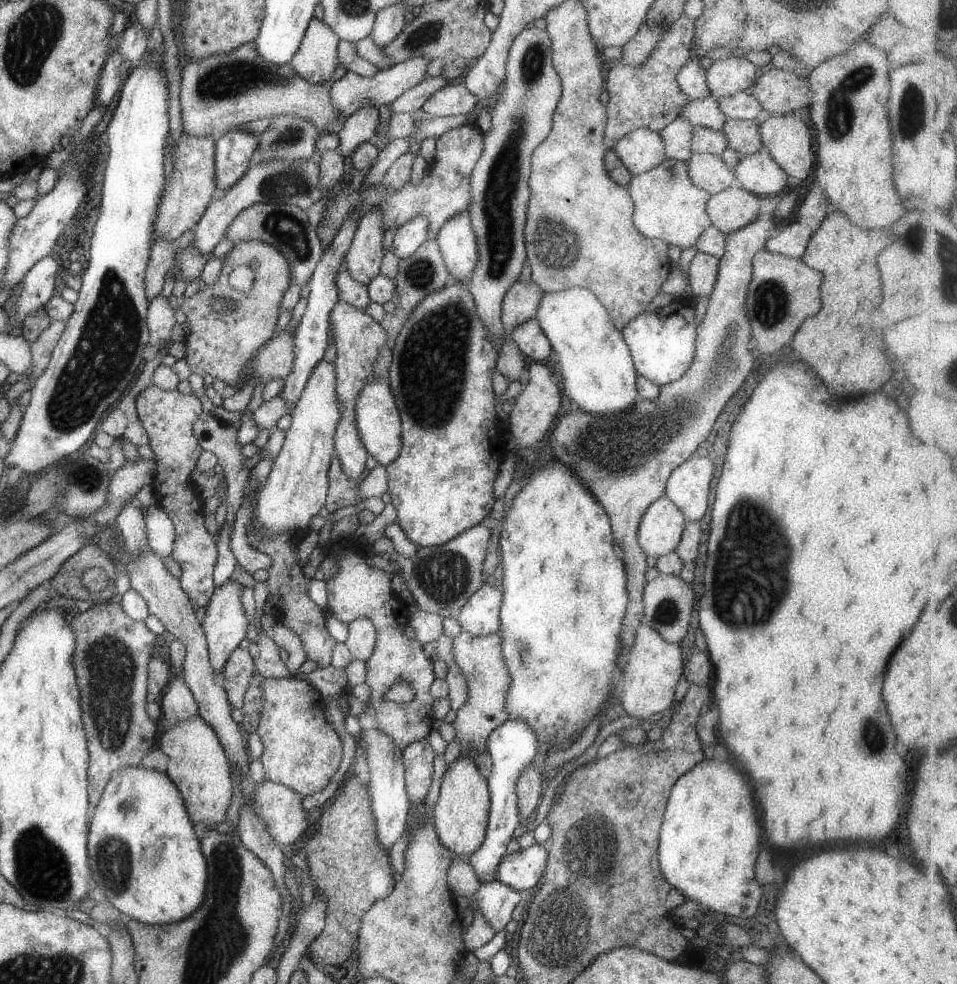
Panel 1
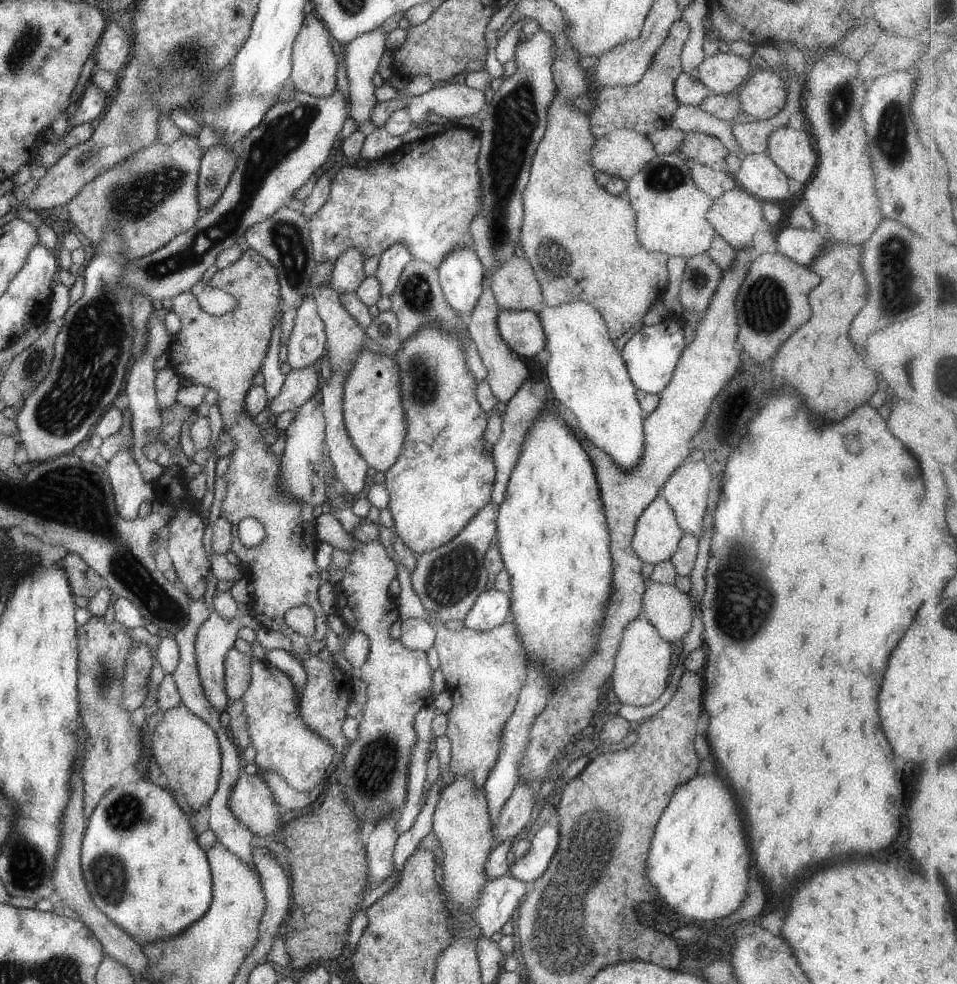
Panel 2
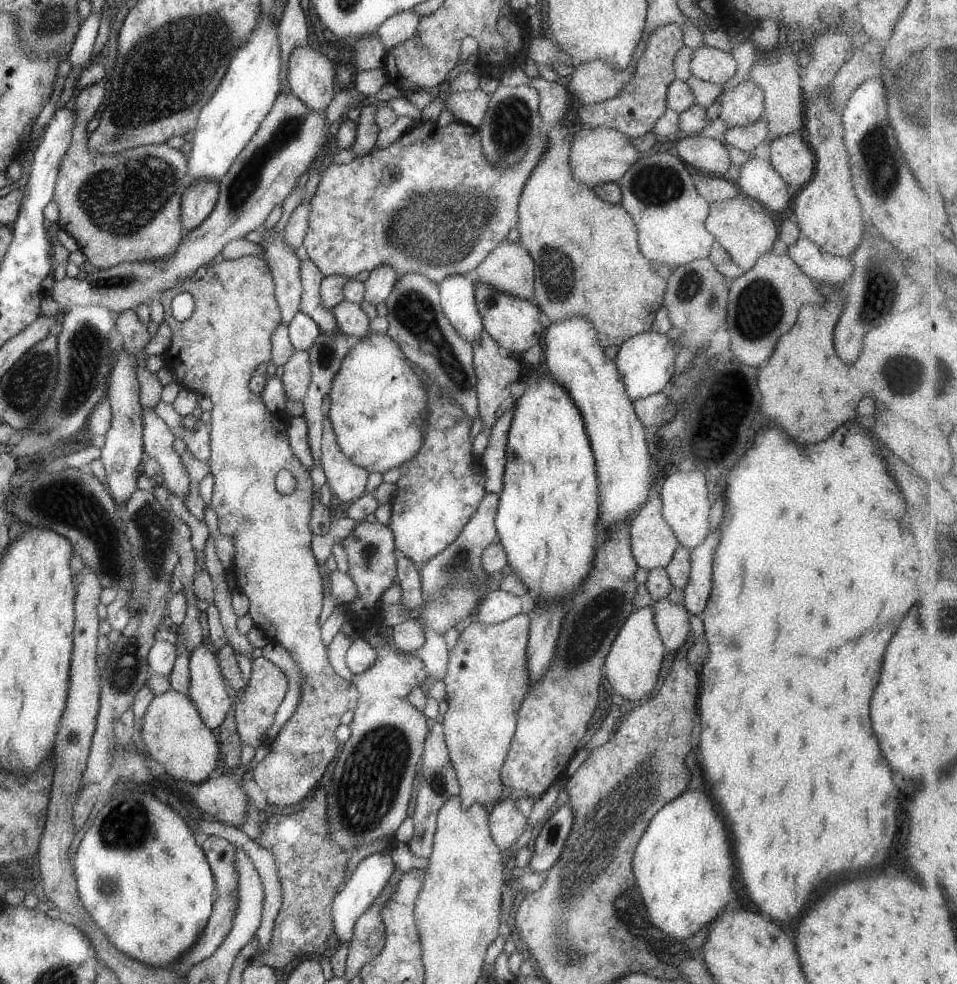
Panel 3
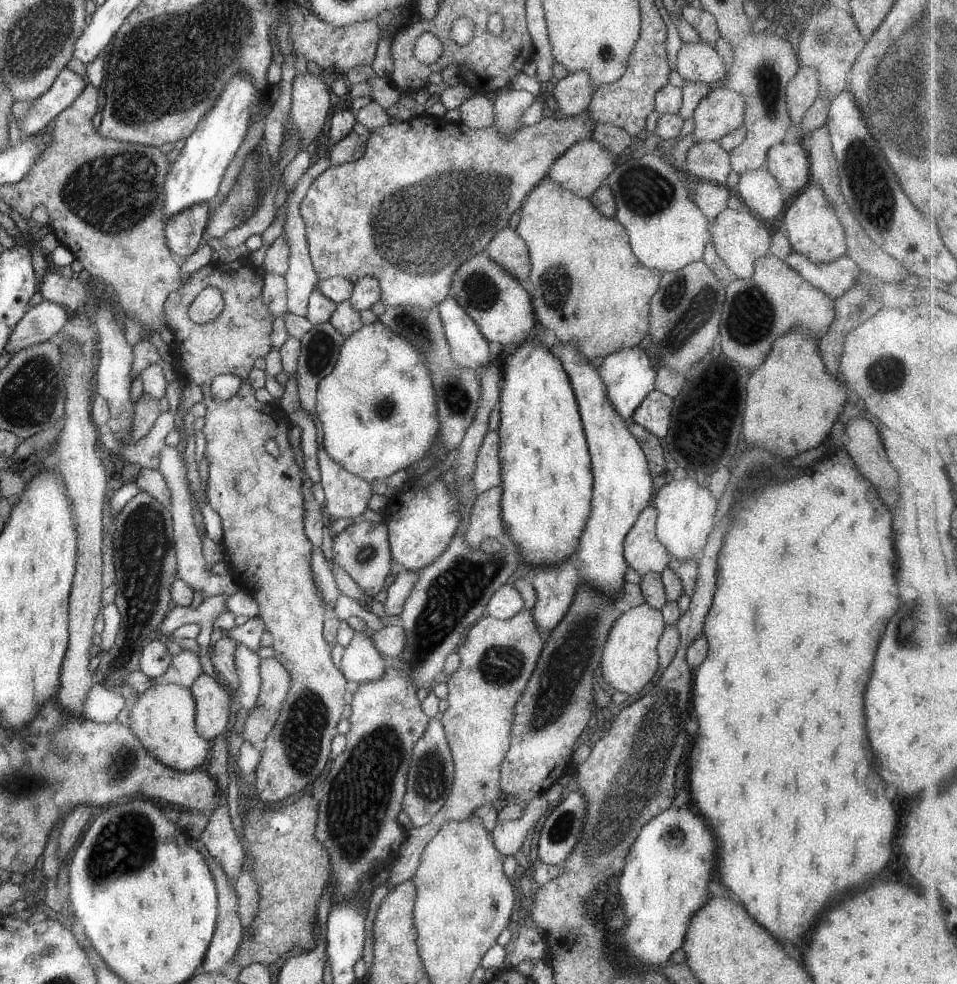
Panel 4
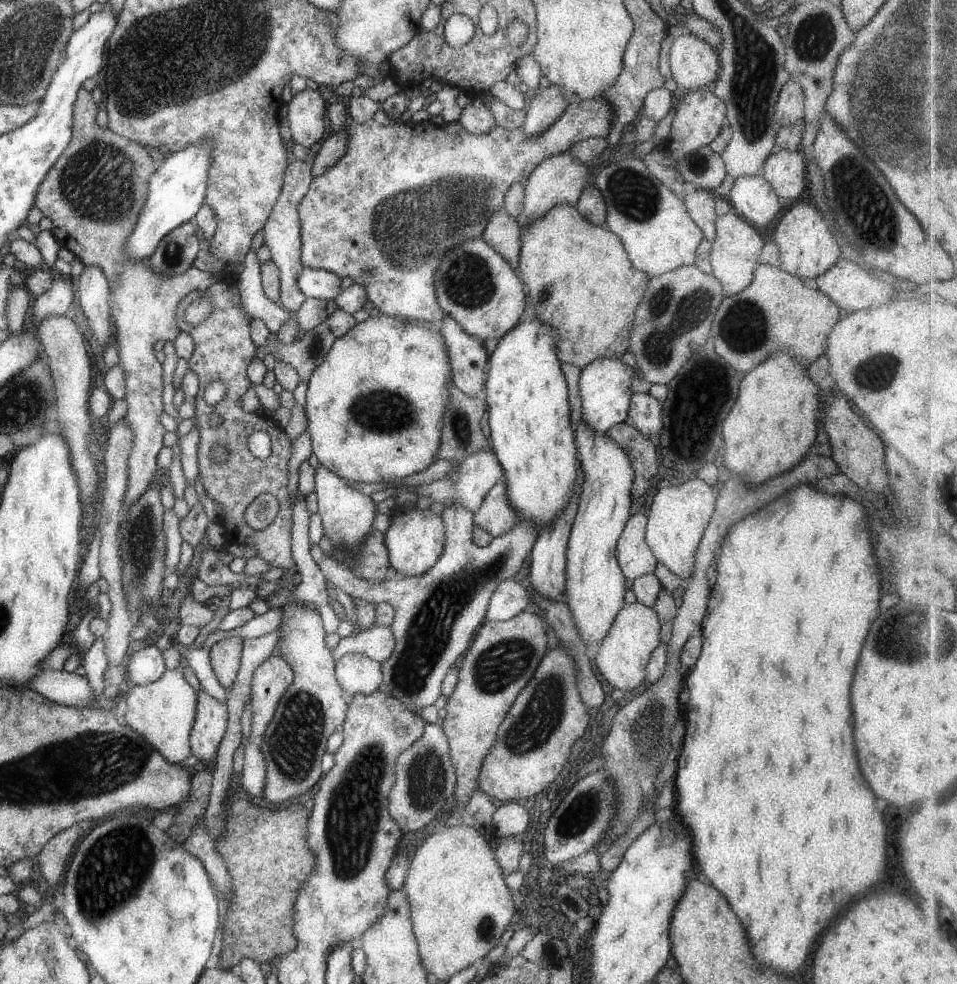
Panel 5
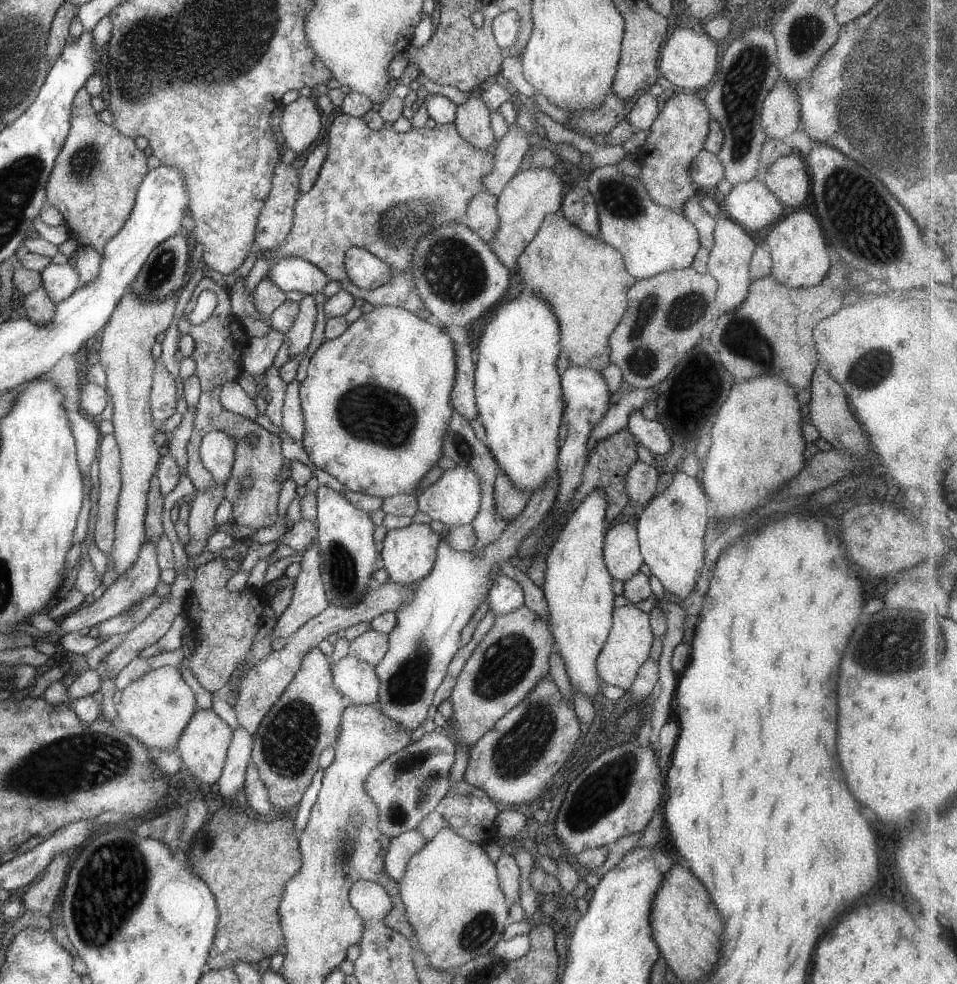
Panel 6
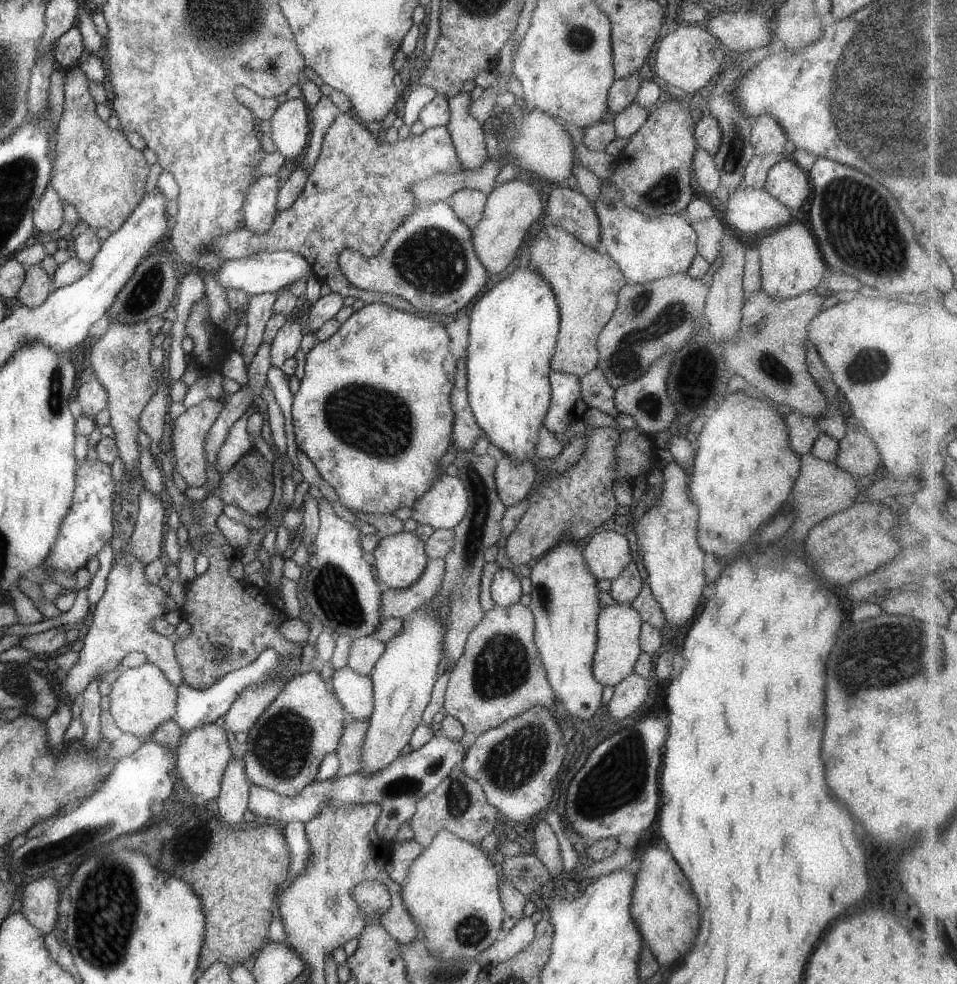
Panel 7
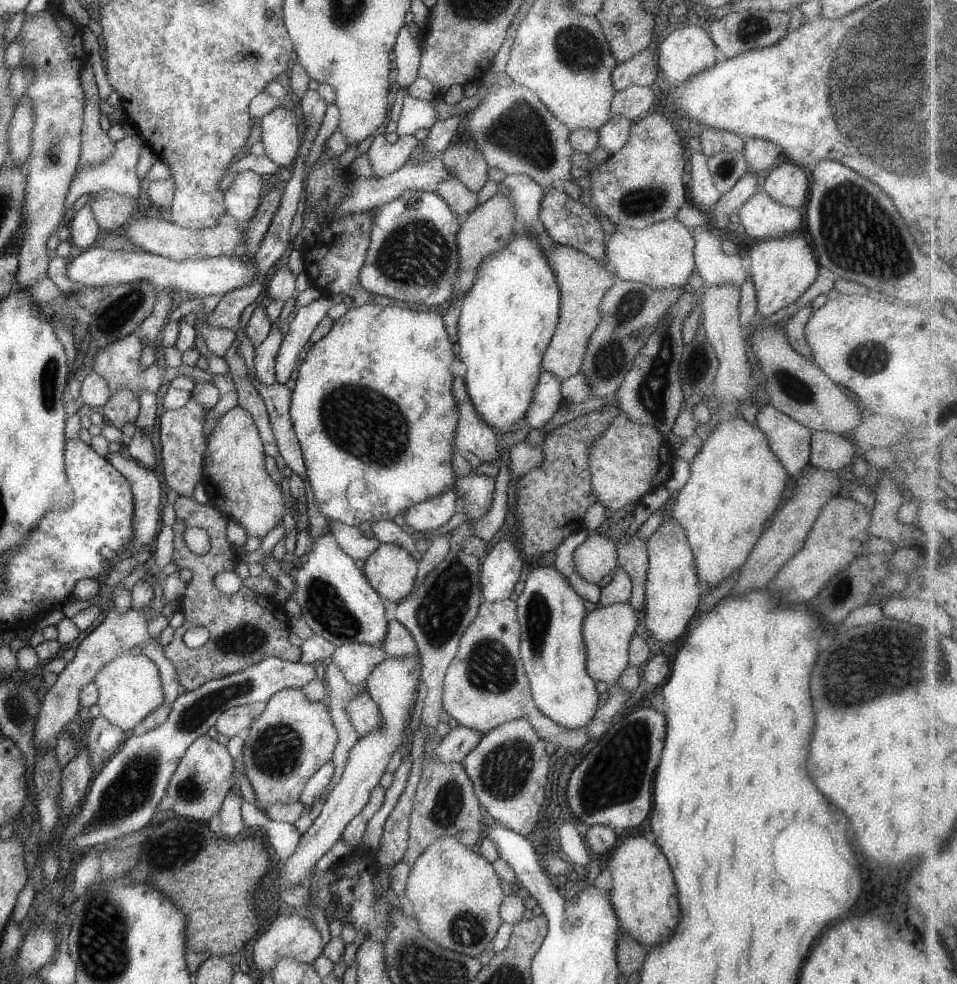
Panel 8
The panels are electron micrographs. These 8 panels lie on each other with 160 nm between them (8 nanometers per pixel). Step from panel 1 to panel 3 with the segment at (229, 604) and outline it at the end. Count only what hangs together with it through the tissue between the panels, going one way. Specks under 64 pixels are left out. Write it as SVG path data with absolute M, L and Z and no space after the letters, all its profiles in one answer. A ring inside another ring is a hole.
M199 643L188 658L190 676L189 698L198 710L201 722L213 730L220 726L231 700L225 692L225 684L217 664L216 650L207 643Z

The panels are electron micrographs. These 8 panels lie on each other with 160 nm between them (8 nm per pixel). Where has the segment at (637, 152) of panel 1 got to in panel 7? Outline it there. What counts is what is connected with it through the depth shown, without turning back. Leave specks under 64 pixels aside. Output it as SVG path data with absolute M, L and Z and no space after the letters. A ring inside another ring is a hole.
M519 176L501 183L486 195L482 217L470 229L471 242L476 257L491 276L499 274L507 265L533 228L542 220L545 206L544 196L536 188L536 180Z

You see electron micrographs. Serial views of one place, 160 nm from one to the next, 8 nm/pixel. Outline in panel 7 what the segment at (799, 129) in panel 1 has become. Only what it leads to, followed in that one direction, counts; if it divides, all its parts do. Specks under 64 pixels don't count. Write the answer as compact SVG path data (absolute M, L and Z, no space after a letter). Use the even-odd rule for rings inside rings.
M787 153L769 168L764 178L763 188L790 212L795 213L805 202L810 183L807 173L796 165Z

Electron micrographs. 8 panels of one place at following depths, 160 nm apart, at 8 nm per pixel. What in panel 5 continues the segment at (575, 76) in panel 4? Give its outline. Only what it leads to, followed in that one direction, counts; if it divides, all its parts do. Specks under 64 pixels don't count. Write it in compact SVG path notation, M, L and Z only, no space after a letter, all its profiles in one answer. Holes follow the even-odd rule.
M557 85L538 88L532 92L533 98L525 111L520 129L524 135L541 134L566 109L568 102Z

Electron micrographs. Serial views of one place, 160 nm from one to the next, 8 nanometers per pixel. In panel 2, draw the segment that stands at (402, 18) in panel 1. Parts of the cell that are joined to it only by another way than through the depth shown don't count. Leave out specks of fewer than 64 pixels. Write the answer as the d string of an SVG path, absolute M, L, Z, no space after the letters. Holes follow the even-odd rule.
M375 27L366 33L356 36L351 42L348 42L344 47L344 63L346 66L346 75L348 78L348 118L354 120L357 128L366 130L369 126L370 114L372 108L377 102L373 90L375 86L371 83L371 77L375 74L375 68L381 54L385 49L385 37L387 32L382 31L379 27Z

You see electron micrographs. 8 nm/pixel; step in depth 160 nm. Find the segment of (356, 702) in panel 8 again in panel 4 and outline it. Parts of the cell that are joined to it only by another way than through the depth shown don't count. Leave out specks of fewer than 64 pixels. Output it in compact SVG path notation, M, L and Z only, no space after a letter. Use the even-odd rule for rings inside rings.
M355 631L344 651L338 668L347 681L357 684L378 679L384 672L385 666L380 652L366 638L366 634Z

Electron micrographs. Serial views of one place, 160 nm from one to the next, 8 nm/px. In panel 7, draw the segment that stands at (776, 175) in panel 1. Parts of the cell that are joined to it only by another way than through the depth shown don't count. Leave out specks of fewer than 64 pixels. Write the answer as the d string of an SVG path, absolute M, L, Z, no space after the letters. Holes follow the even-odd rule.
M739 187L719 210L727 229L735 234L757 234L793 219L793 214L764 188Z

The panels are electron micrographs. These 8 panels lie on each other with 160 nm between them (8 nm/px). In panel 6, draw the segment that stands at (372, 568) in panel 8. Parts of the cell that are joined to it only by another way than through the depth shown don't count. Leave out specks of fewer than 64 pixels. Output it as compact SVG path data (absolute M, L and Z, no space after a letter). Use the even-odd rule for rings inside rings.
M410 523L405 527L390 529L385 533L382 548L379 550L383 568L390 582L407 585L420 581L429 574L434 560L440 536L427 523Z

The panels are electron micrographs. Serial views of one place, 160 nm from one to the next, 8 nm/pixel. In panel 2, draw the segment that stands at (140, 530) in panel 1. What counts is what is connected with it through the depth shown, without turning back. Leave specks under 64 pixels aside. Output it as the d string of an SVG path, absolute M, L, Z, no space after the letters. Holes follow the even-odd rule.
M130 448L119 451L103 468L108 476L117 514L125 520L137 518L141 502L155 499L154 485L141 479Z

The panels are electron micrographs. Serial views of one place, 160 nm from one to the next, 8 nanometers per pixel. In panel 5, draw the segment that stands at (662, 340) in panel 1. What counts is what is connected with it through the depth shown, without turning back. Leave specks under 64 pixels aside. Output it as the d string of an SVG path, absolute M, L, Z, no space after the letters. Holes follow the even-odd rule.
M600 358L586 364L579 374L578 395L582 404L581 421L592 431L604 433L610 426L627 421L631 379L637 370L618 358Z

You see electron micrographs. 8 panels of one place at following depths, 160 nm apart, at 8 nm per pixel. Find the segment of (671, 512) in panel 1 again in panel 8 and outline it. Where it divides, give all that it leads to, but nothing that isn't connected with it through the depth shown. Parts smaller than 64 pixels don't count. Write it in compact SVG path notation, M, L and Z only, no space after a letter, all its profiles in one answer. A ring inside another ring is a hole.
M589 534L571 554L576 573L586 582L596 584L617 568L615 543L599 534Z

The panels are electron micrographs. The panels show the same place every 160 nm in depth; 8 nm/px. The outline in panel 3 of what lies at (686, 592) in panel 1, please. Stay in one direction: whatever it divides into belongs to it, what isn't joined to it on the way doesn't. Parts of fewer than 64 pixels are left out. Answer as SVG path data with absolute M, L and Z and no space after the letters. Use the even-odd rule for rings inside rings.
M667 597L653 601L653 622L667 652L676 652L690 632L688 610L682 604L673 604Z

